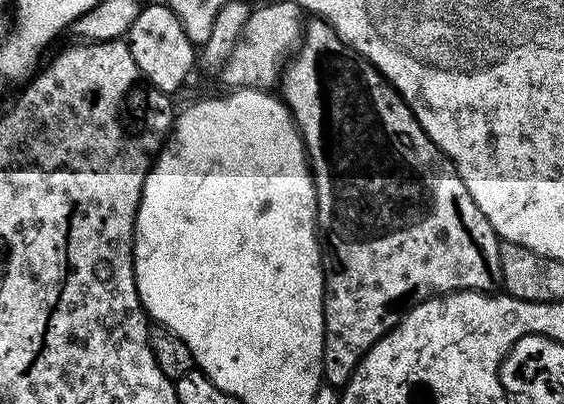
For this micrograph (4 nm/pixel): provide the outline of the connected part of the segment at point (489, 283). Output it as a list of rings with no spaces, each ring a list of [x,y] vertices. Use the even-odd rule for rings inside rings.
[[[313,17],[304,24],[299,46],[288,56],[280,72],[280,85],[280,98],[289,108],[289,114],[292,115],[293,122],[297,124],[297,130],[301,132],[301,139],[305,143],[305,154],[309,160],[309,170],[313,173],[313,184],[317,190],[317,226],[323,236],[323,243],[328,254],[330,251],[341,266],[335,268],[334,271],[330,270],[325,277],[325,341],[324,360],[321,362],[324,382],[333,387],[341,387],[348,382],[354,368],[360,363],[361,356],[378,343],[404,317],[409,308],[432,299],[434,295],[447,295],[451,291],[492,292],[496,288],[493,286],[503,278],[502,244],[487,221],[487,217],[479,209],[479,205],[475,205],[471,193],[467,193],[467,185],[463,185],[461,174],[453,166],[453,160],[448,159],[433,144],[431,137],[427,137],[427,133],[421,128],[417,118],[401,100],[400,95],[393,90],[392,85],[356,49],[349,47],[330,23]]]

